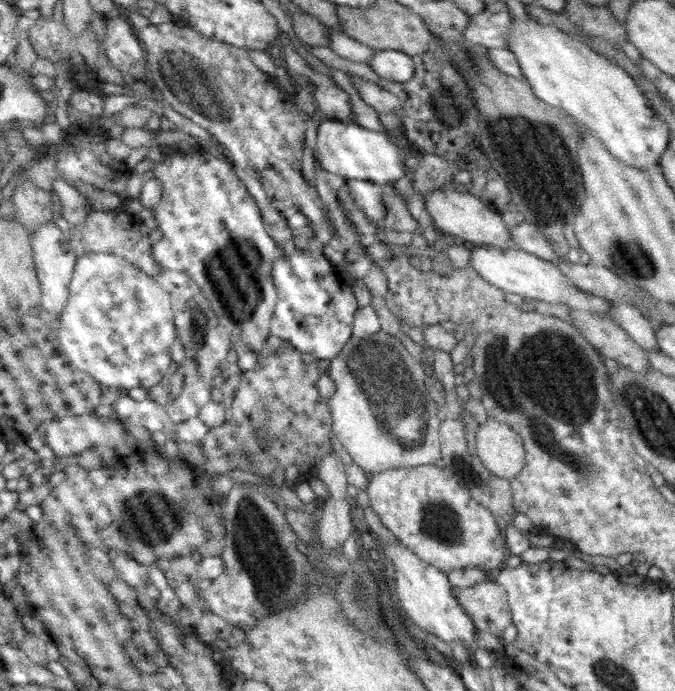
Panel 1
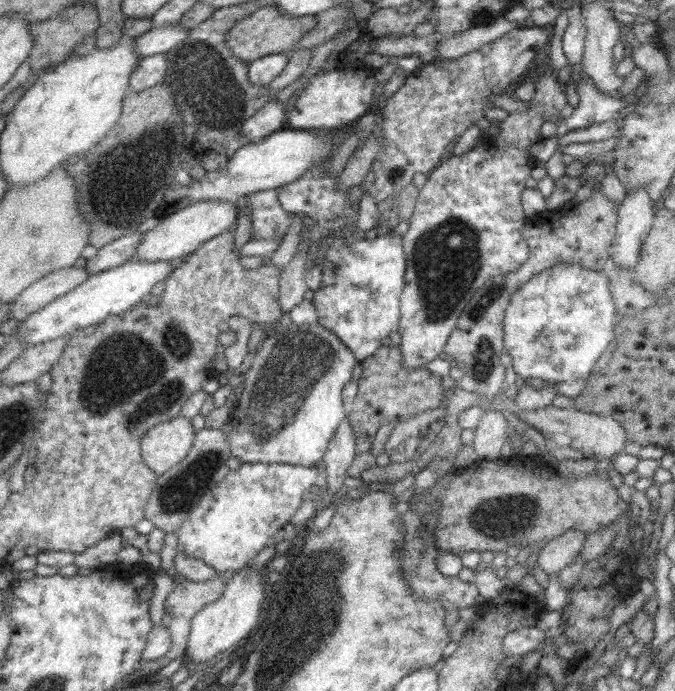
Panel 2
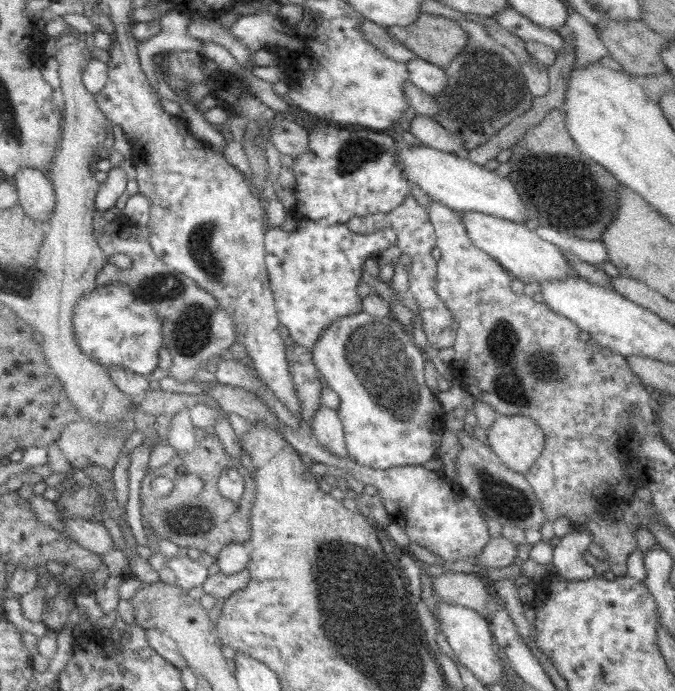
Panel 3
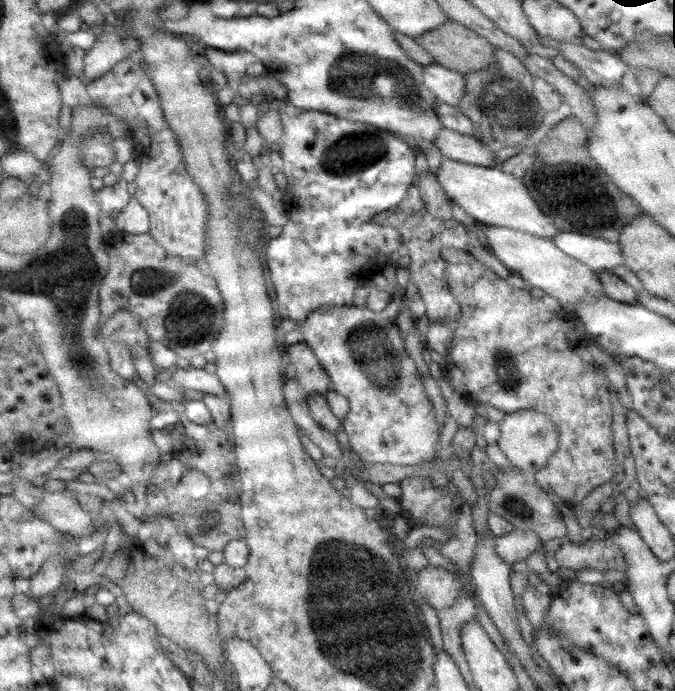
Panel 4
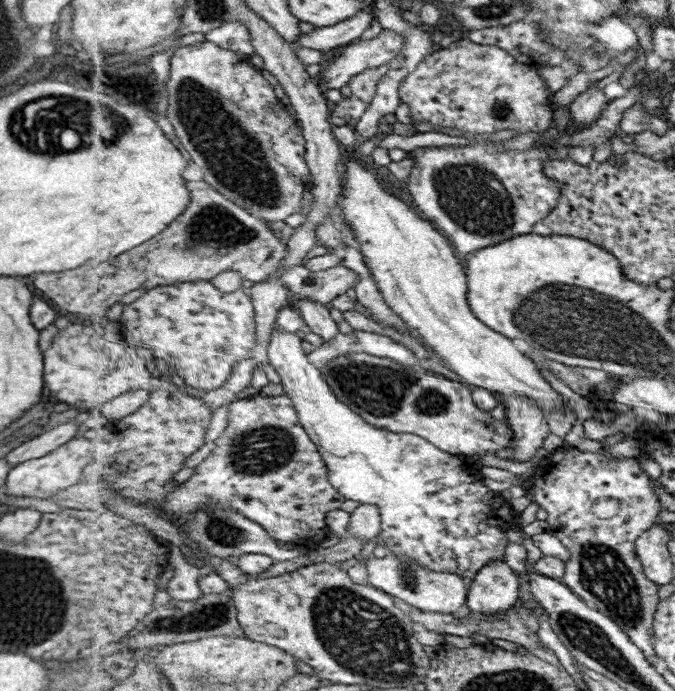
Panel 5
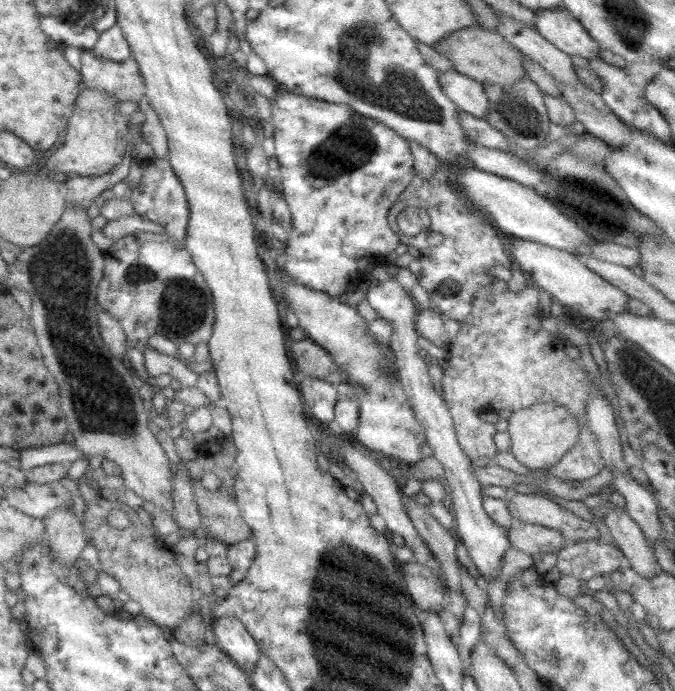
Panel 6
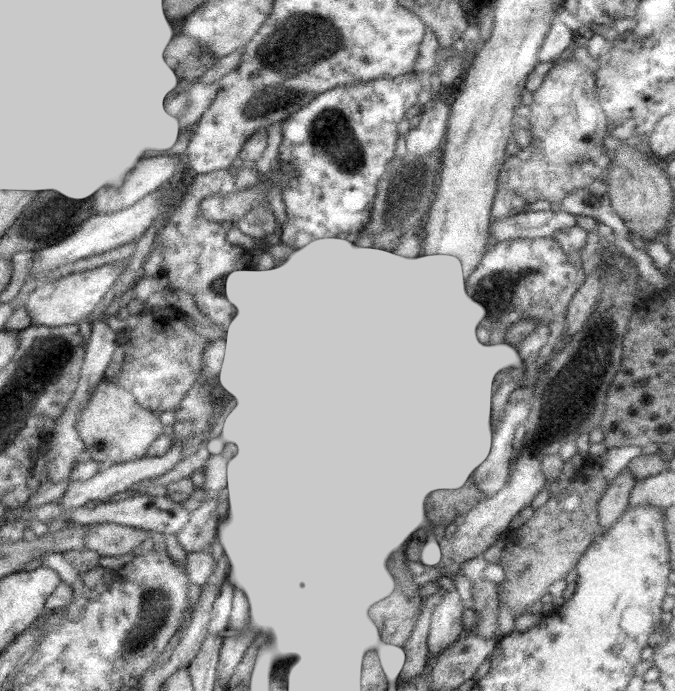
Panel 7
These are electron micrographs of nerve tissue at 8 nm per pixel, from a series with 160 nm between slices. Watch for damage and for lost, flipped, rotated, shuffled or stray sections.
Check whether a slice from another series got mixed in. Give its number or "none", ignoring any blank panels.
5

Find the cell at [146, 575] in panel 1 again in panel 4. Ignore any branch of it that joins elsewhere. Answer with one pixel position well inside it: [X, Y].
[59, 509]

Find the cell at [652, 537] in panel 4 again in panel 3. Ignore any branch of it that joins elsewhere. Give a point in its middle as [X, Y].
[657, 563]

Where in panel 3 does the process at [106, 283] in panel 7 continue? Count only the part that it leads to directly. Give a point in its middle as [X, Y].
[526, 257]

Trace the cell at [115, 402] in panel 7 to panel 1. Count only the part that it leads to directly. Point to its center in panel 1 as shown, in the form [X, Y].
[500, 449]

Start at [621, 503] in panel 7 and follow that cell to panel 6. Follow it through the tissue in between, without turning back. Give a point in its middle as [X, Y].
[66, 534]

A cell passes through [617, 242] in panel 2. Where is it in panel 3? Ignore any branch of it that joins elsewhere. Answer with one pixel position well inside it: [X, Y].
[38, 194]

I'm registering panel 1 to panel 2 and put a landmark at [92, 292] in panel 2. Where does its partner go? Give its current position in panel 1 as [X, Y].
[582, 292]

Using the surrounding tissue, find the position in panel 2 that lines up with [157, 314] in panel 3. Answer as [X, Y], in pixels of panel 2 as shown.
[517, 314]

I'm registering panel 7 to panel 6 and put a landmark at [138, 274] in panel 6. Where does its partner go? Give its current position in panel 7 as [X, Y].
[536, 274]

